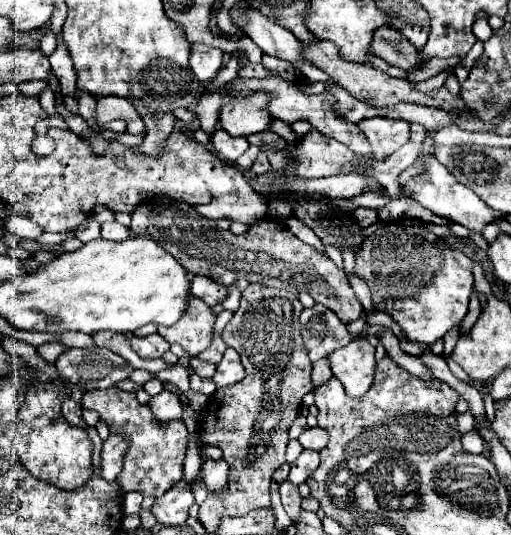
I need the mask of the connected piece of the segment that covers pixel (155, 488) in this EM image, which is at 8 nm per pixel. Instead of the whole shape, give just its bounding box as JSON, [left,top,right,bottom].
[80,387,188,497]

